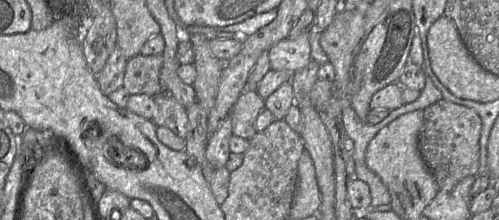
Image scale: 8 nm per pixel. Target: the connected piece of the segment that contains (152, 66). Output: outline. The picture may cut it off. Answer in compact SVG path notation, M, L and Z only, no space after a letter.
M142 53L128 59L123 87L131 95L147 94L156 96L162 92L160 70L163 65L163 56L143 55Z

